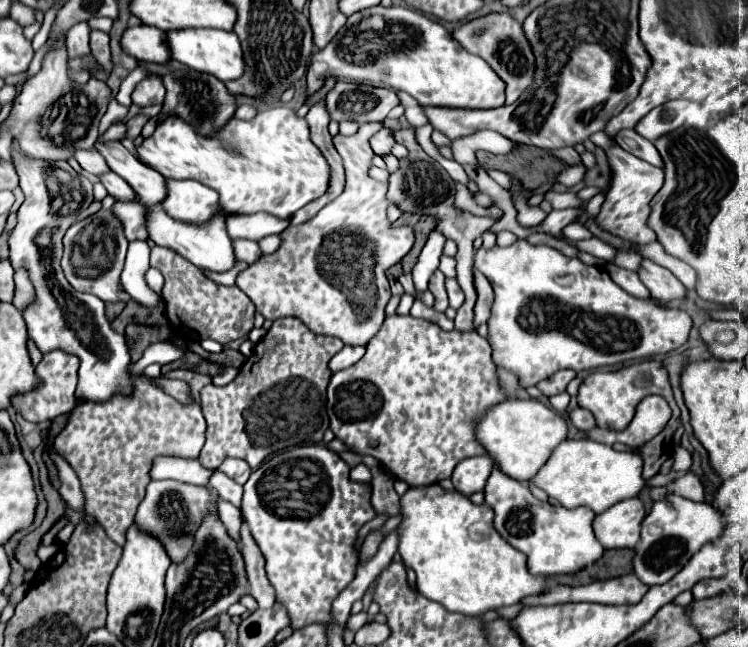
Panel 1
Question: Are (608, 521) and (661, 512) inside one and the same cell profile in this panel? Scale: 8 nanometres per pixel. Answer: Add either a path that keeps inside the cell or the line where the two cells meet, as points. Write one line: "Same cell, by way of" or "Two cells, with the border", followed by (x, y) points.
Two cells, with the border (635, 549), (639, 545), (643, 520), (645, 520), (646, 515)

